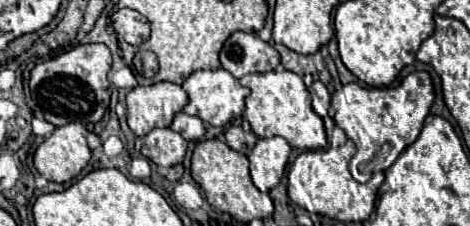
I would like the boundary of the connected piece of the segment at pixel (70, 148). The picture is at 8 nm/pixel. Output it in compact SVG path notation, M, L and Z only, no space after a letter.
M69 122L53 130L37 148L33 162L41 176L49 182L65 184L73 180L91 160L87 146L87 128L79 122Z

